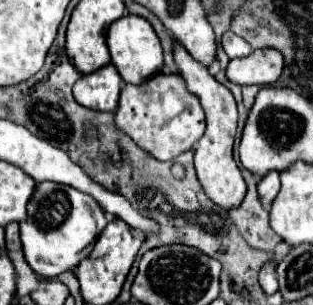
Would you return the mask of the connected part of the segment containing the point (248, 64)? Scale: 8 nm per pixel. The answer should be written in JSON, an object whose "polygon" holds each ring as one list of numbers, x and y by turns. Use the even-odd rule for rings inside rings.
{"polygon":[[256,49,248,57,232,59,226,67,228,81,236,85,272,85,284,69,284,57,276,49]]}

